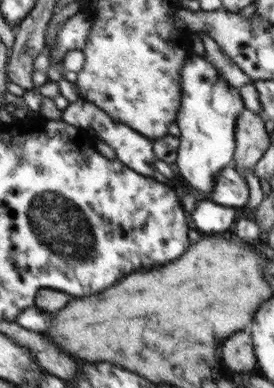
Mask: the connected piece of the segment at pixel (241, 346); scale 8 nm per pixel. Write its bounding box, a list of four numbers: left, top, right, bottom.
[219,330,257,372]

